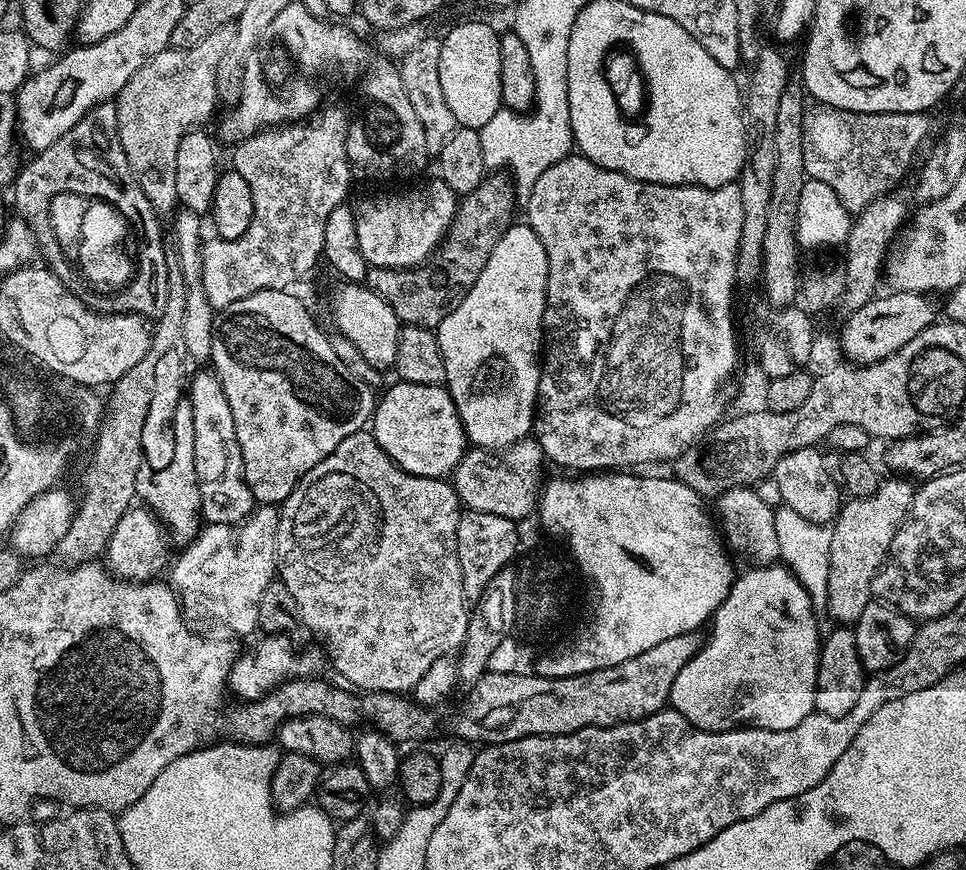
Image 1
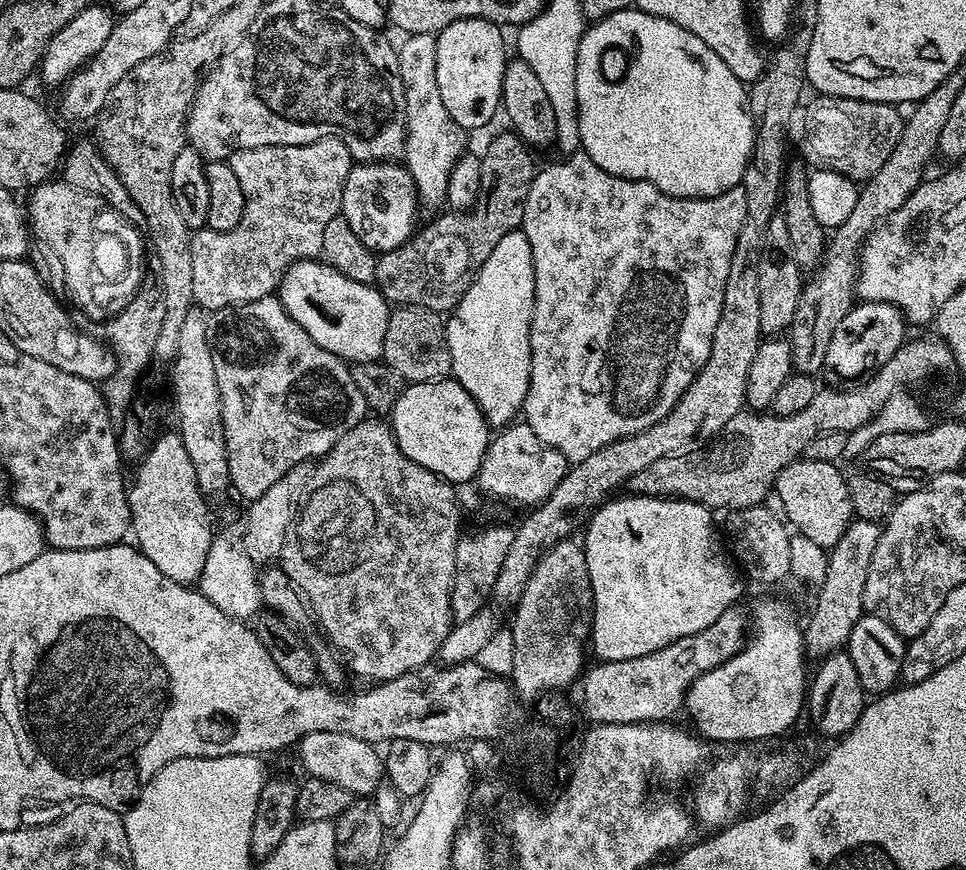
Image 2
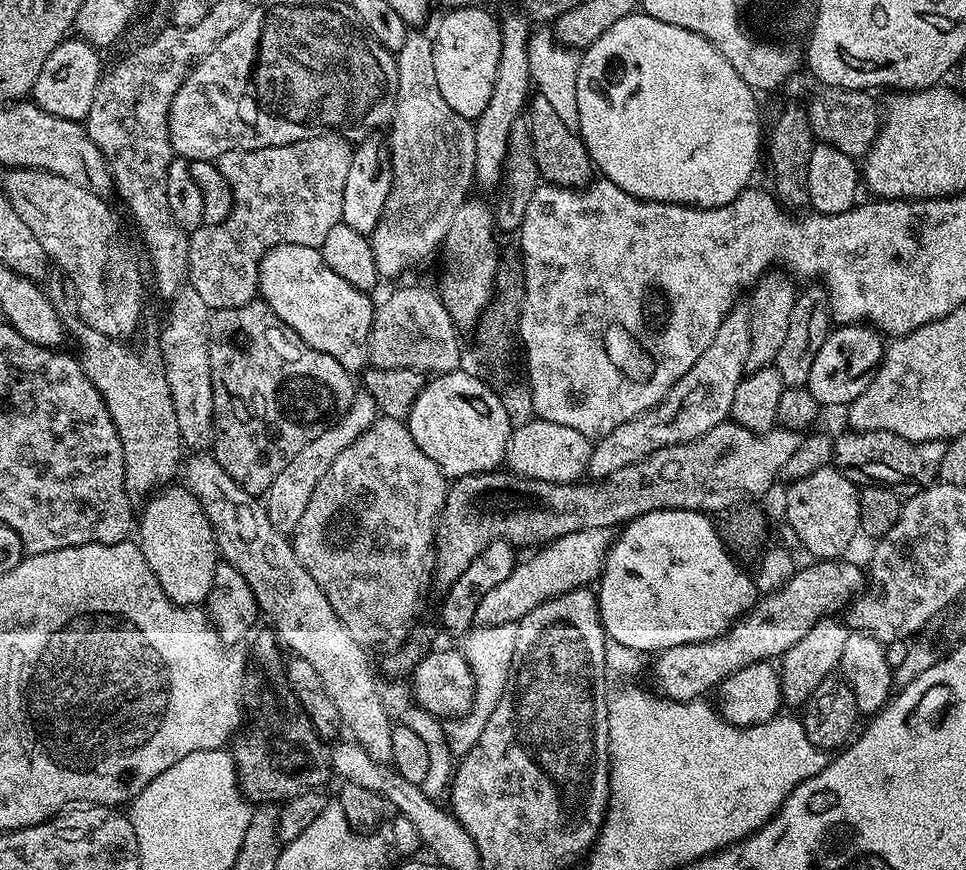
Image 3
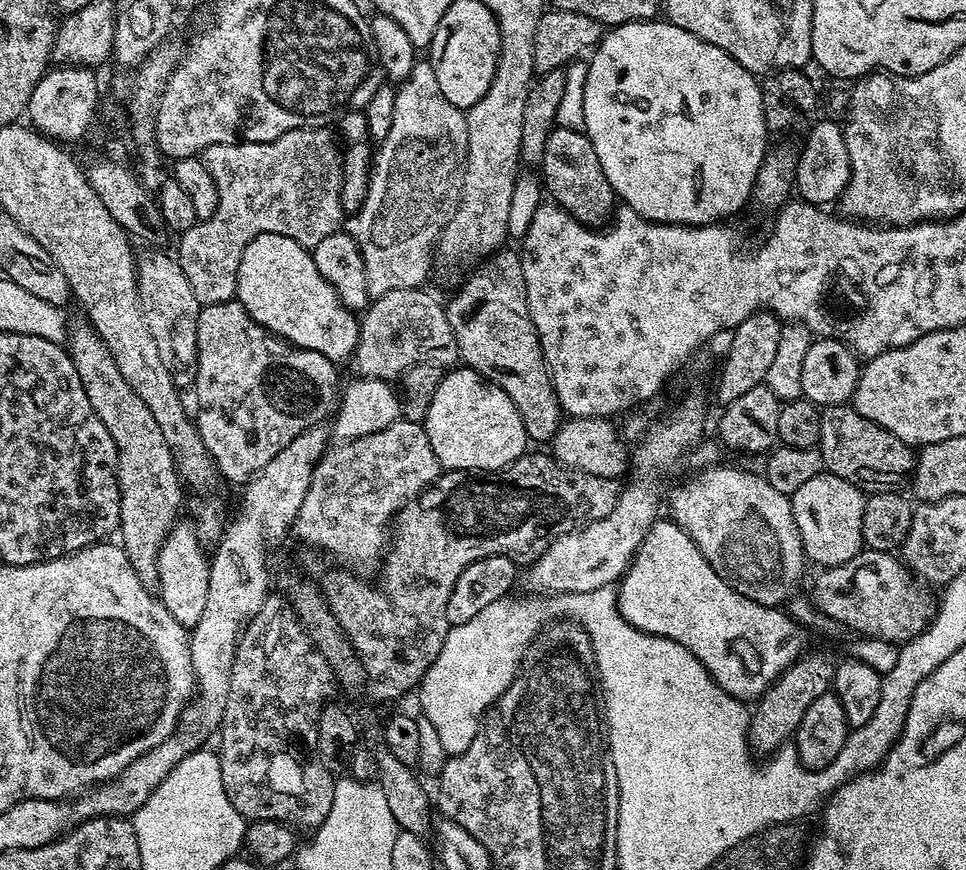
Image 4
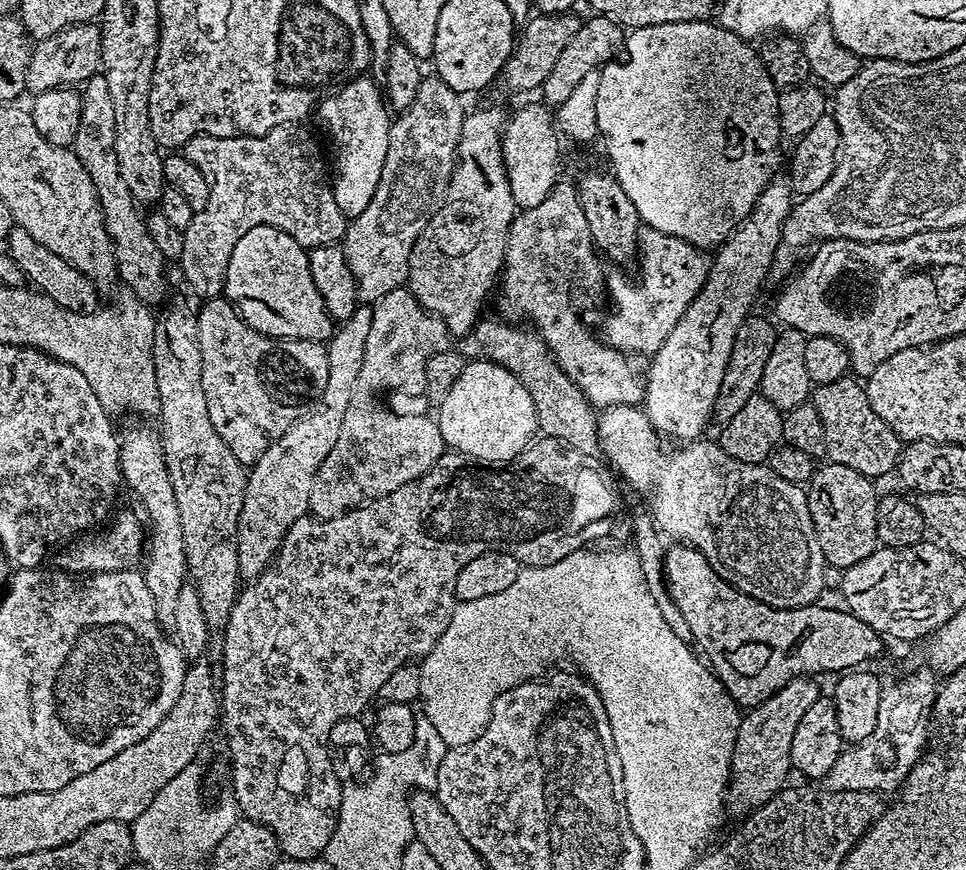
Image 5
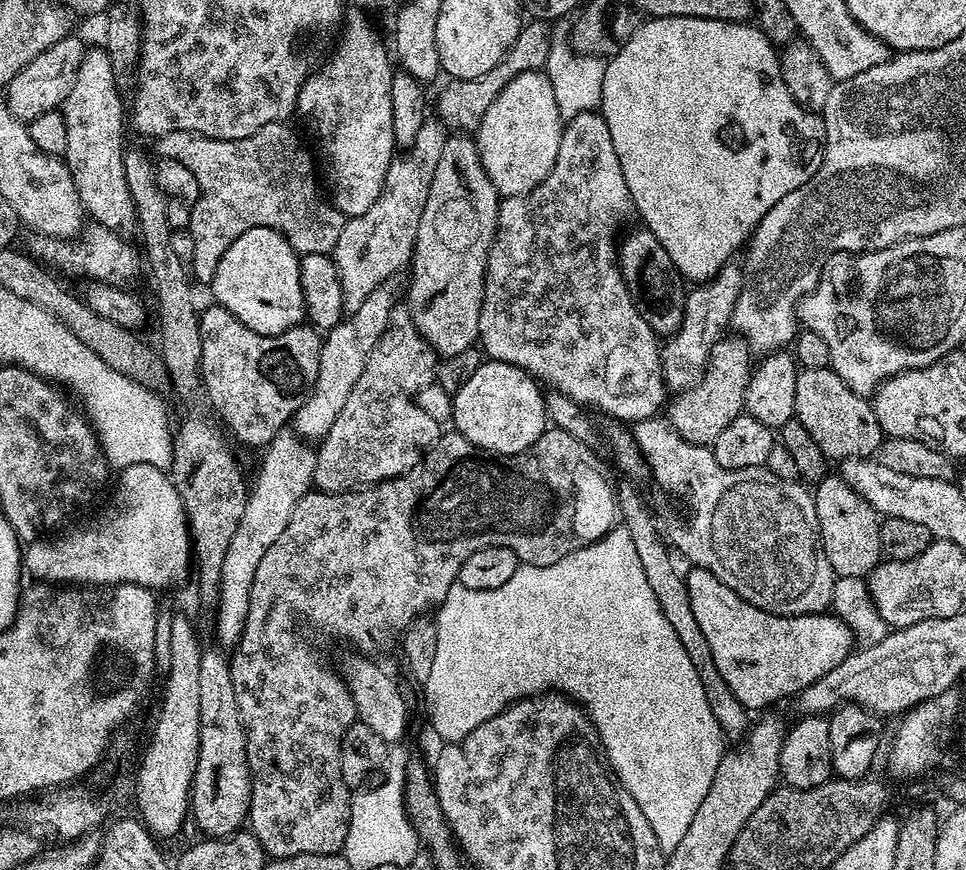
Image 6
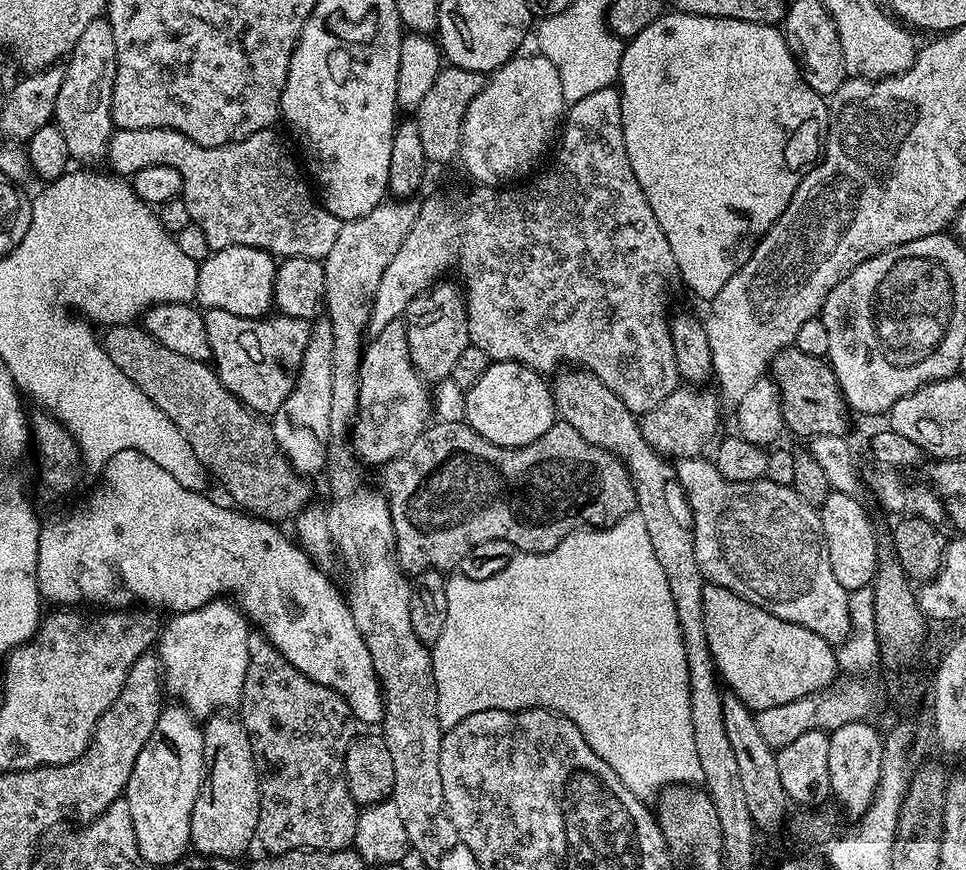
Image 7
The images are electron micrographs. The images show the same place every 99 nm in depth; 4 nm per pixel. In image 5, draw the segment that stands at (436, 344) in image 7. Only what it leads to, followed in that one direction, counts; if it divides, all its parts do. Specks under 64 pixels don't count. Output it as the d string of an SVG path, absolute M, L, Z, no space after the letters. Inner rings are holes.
M478 108L474 112L469 111L465 115L462 122L462 134L458 138L458 146L456 147L457 161L452 170L452 177L448 180L446 191L443 193L444 205L437 207L432 213L432 217L428 220L428 225L422 230L422 234L418 234L418 238L412 247L412 253L408 259L408 279L406 281L407 287L410 289L416 301L420 303L425 310L432 316L436 316L441 320L445 327L448 328L449 333L453 337L464 336L475 329L478 321L481 319L480 307L484 304L484 299L488 296L488 291L493 291L494 285L497 283L498 277L501 275L504 267L504 255L506 254L506 242L508 241L508 231L512 225L512 218L516 215L518 209L514 198L510 194L510 182L508 175L504 169L504 159L502 158L502 146L500 145L500 137L504 130L506 123L506 112L500 108Z

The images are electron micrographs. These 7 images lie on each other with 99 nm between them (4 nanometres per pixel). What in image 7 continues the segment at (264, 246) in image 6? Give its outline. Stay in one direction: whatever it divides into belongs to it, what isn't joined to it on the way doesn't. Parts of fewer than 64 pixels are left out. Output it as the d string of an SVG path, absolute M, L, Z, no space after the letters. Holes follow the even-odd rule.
M230 246L226 250L212 252L199 261L196 279L195 303L201 309L230 310L239 316L263 317L274 304L277 261L269 252L250 246Z

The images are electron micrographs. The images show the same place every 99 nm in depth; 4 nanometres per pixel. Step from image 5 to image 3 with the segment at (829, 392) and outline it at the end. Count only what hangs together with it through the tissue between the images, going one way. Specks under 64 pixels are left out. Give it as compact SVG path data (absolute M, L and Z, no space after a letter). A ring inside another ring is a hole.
M844 430L844 433L839 437L838 435L833 439L833 454L835 467L843 470L845 473L853 474L857 472L858 475L864 479L864 482L879 482L884 486L897 486L896 484L916 484L912 486L928 486L939 477L940 467L942 466L943 456L947 453L948 445L942 440L927 440L926 442L918 442L915 444L913 440L902 438L898 434L890 434L889 432L853 432L851 430Z

